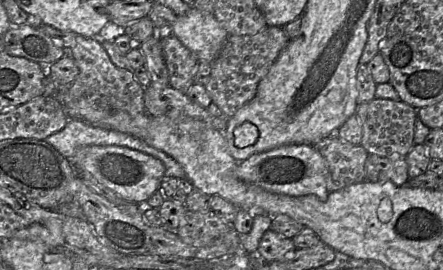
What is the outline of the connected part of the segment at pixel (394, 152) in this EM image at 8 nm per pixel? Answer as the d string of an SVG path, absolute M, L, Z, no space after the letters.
M375 98L360 104L356 112L362 126L360 145L369 154L387 158L406 158L414 145L417 109L399 100Z

